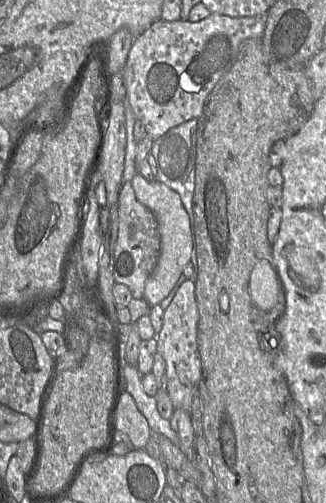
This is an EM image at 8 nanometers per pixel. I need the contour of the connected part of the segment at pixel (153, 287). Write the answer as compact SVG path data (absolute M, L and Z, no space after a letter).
M138 172L131 180L137 200L146 206L155 216L159 235L159 258L151 275L146 281L143 298L155 306L168 296L183 272L184 266L191 260L192 240L189 216L177 192L158 180L148 181Z

